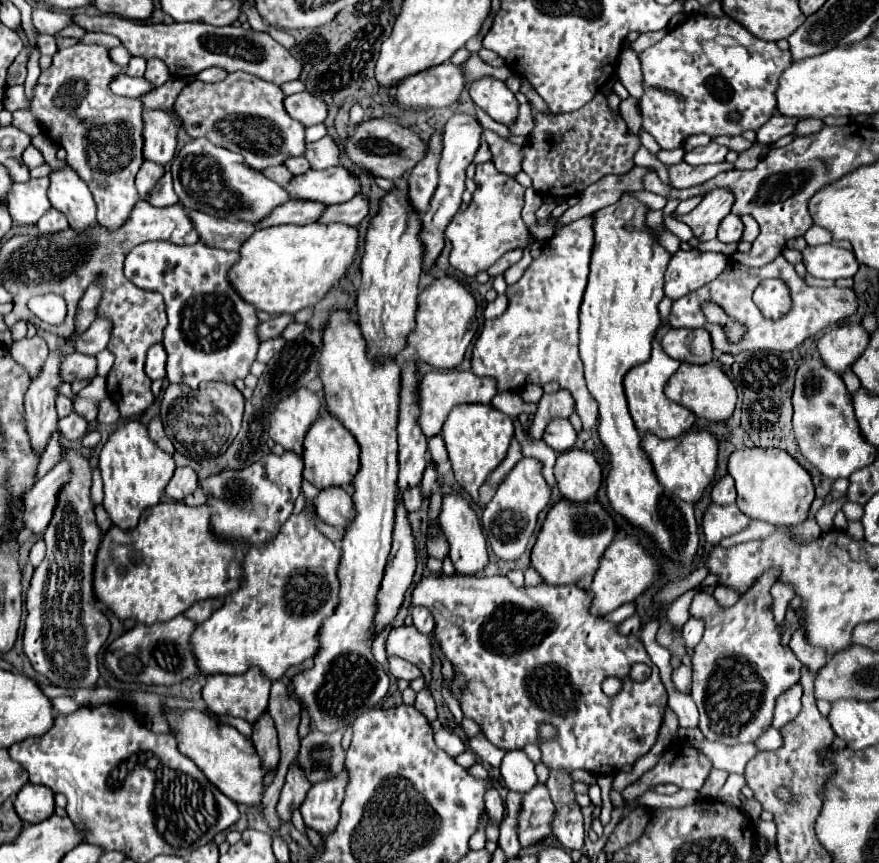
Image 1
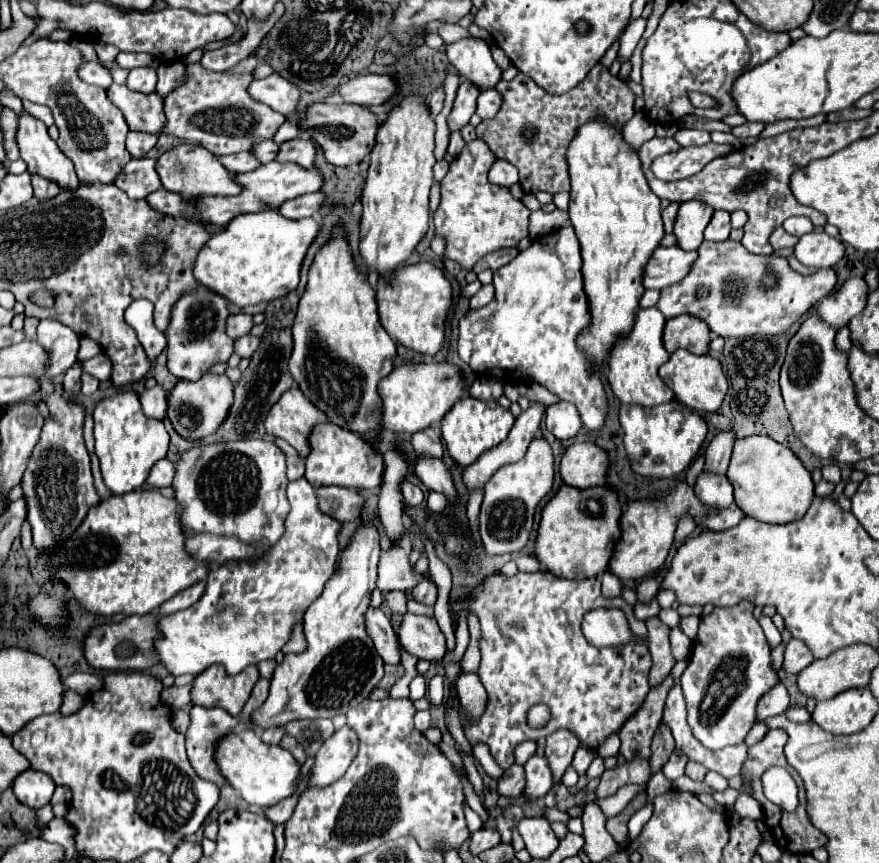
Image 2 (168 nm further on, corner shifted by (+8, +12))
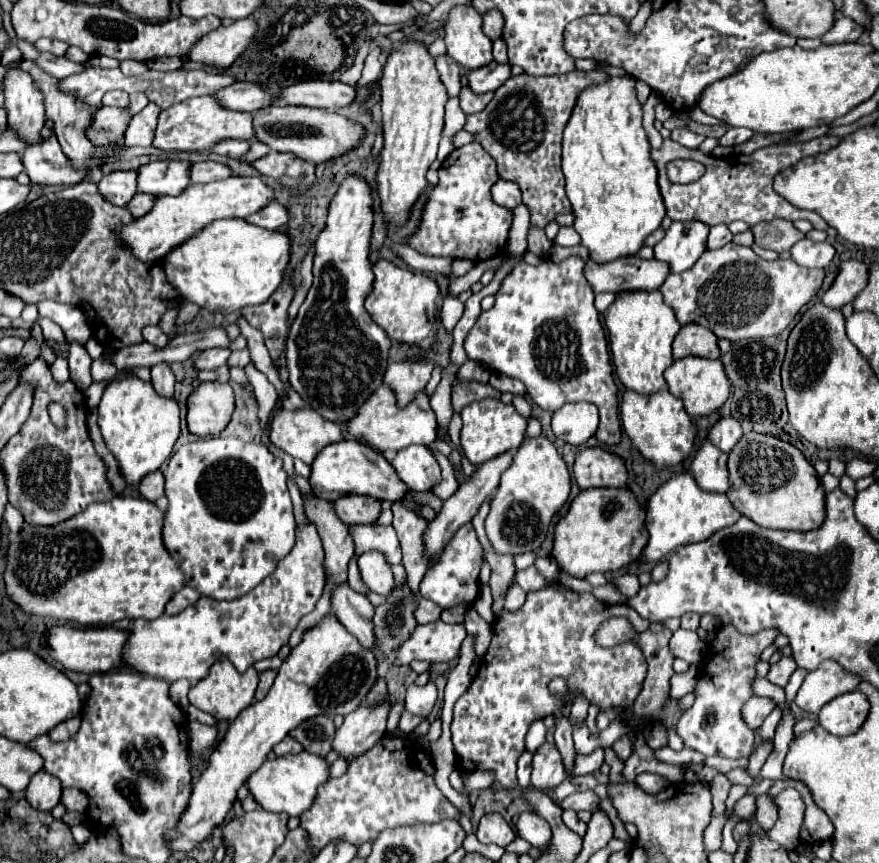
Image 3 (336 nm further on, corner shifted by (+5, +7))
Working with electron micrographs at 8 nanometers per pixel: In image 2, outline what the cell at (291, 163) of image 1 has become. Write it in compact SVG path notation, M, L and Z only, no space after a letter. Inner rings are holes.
M265 140L261 144L255 144L249 152L251 152L251 156L257 156L257 160L261 164L267 164L267 162L271 162L275 158L277 150L279 150L279 146L273 140Z

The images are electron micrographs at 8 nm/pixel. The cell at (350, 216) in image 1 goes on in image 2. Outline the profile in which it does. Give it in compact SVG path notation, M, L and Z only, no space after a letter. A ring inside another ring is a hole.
M311 192L305 196L297 196L293 200L285 200L285 204L281 204L277 212L289 220L309 218L309 216L315 216L315 210L321 208L323 200L325 200L323 192Z

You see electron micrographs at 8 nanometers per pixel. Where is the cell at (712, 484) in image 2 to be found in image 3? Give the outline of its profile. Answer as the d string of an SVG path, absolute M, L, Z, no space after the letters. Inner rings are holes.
M708 439L696 451L690 465L690 473L698 487L708 493L726 493L728 491L728 469L726 455L720 453Z

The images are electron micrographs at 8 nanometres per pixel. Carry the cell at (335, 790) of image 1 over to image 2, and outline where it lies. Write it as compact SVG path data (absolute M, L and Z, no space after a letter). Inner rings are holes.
M347 724L341 730L335 730L329 740L317 752L315 766L311 768L311 786L327 786L341 778L353 756L357 754L357 734Z

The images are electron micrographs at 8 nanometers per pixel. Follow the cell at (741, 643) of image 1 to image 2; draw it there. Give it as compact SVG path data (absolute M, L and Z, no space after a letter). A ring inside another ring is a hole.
M739 604L735 608L715 608L709 616L701 616L697 640L687 670L681 676L681 688L687 704L687 724L693 736L709 750L721 750L731 744L741 744L755 724L757 700L779 682L777 672L771 668L771 648L763 634L761 624L753 616L753 604Z

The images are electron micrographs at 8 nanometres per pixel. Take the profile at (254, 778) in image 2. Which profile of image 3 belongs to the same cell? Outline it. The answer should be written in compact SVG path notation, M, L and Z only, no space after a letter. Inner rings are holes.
M304 751L298 755L274 757L272 761L266 759L262 767L248 777L246 787L264 811L300 815L304 809L312 805L316 797L316 787L326 779L328 779L328 763L322 757L312 757L308 751Z

